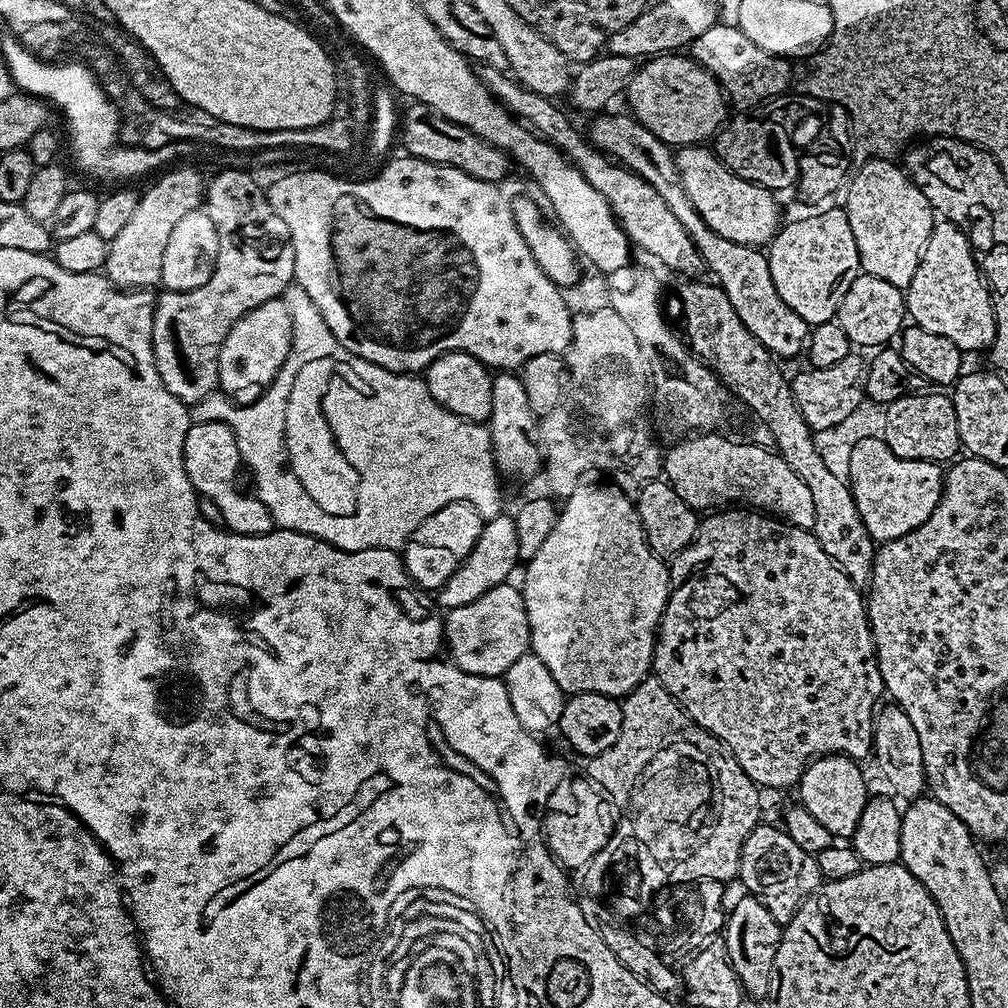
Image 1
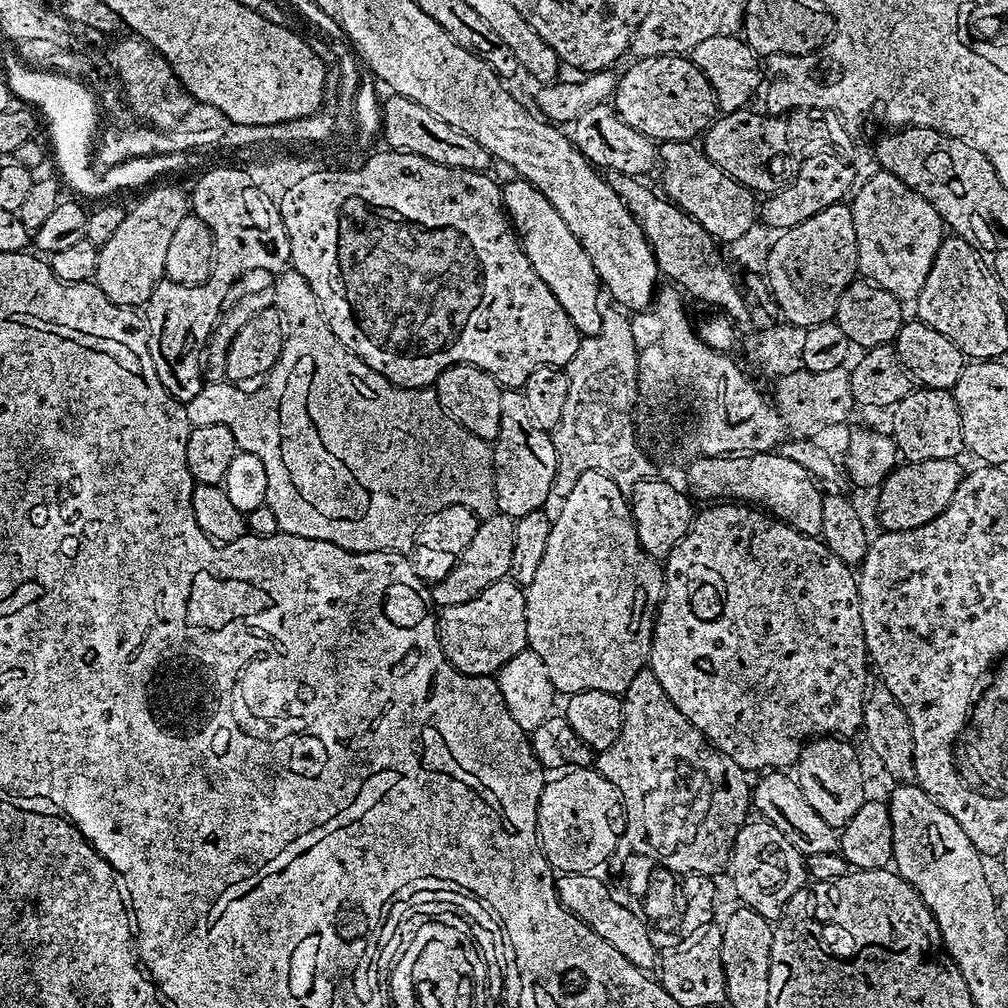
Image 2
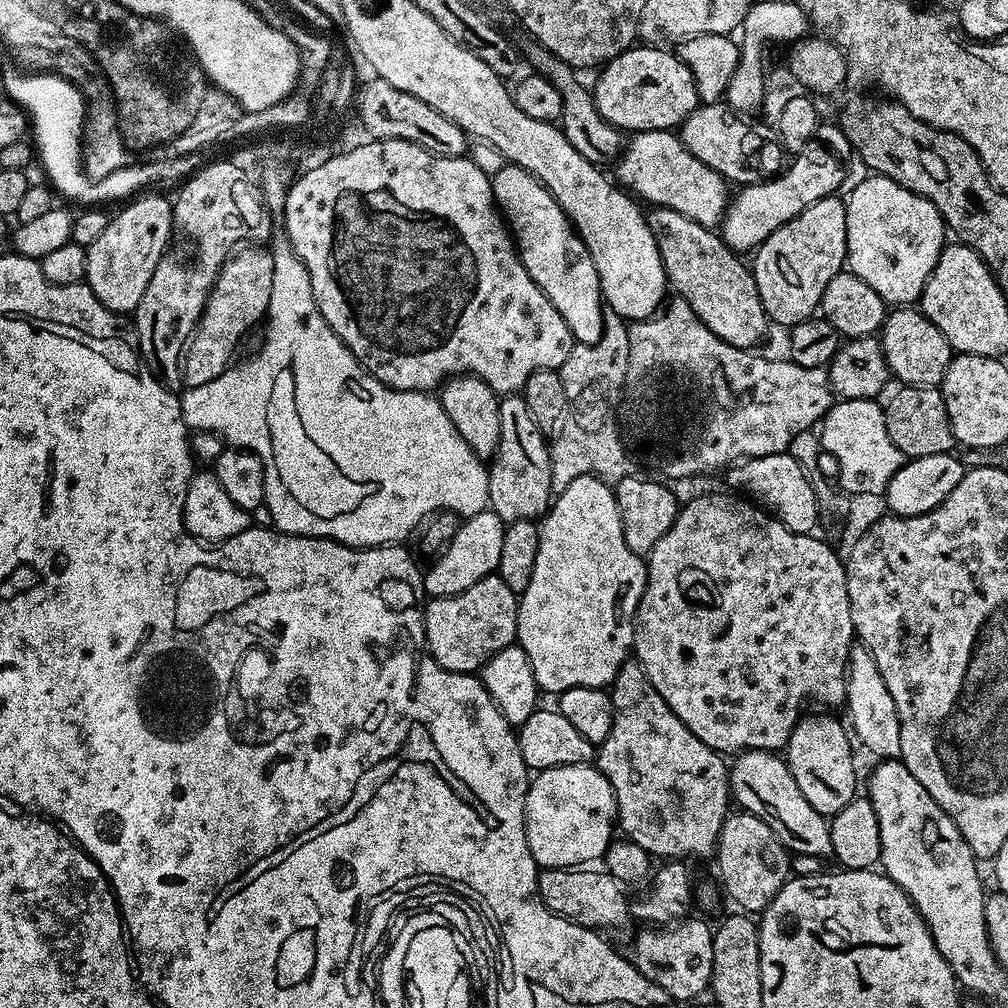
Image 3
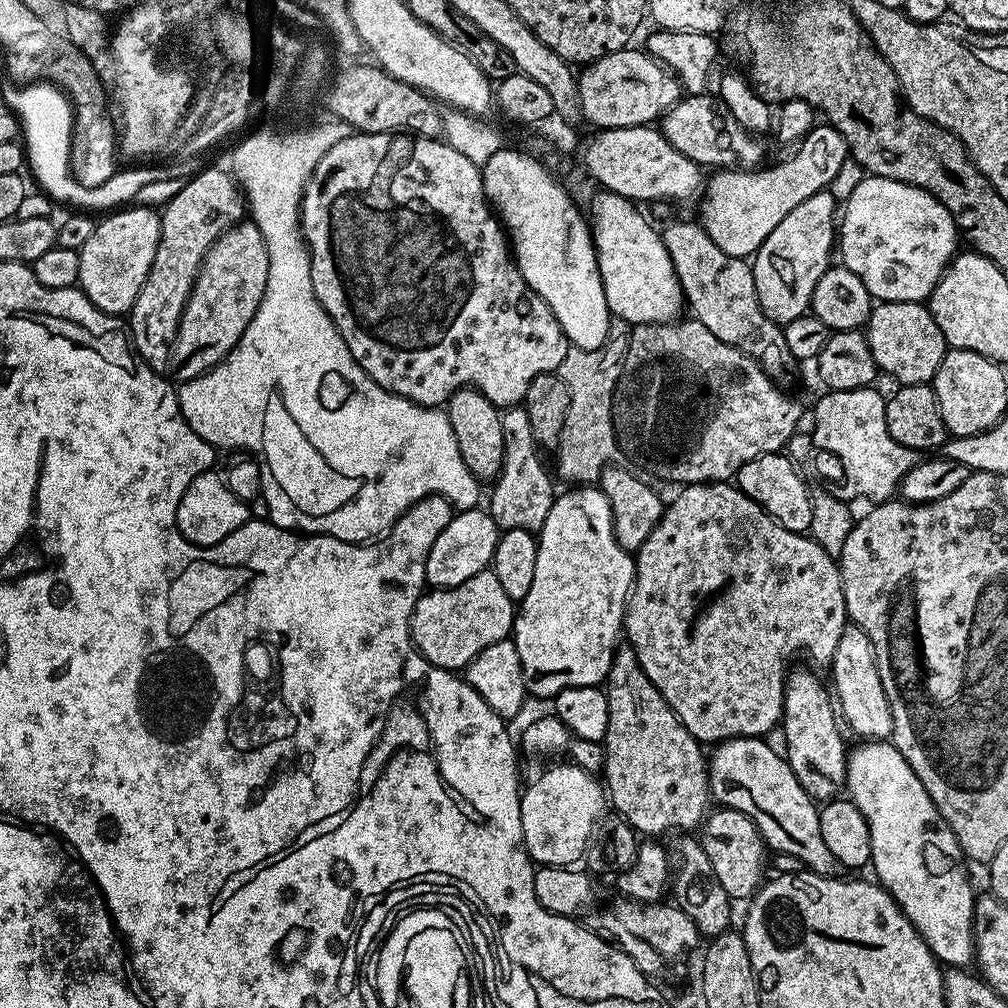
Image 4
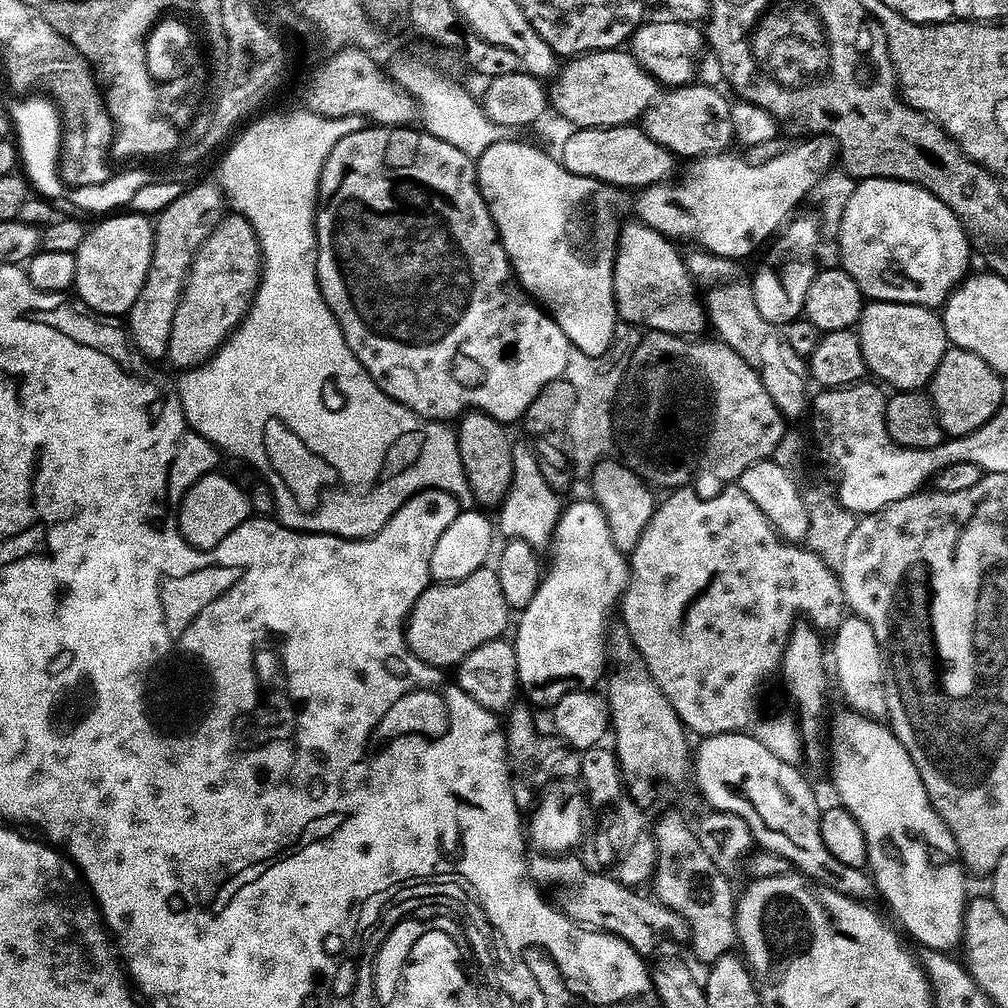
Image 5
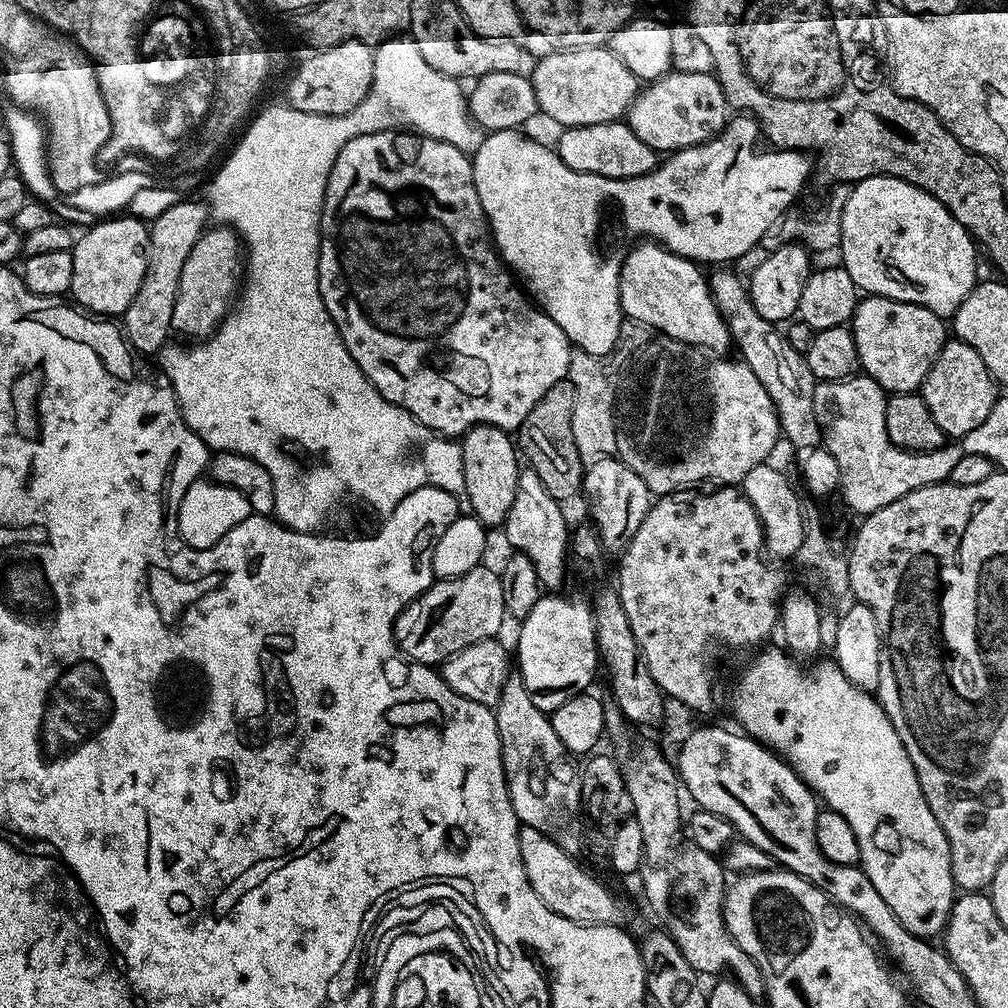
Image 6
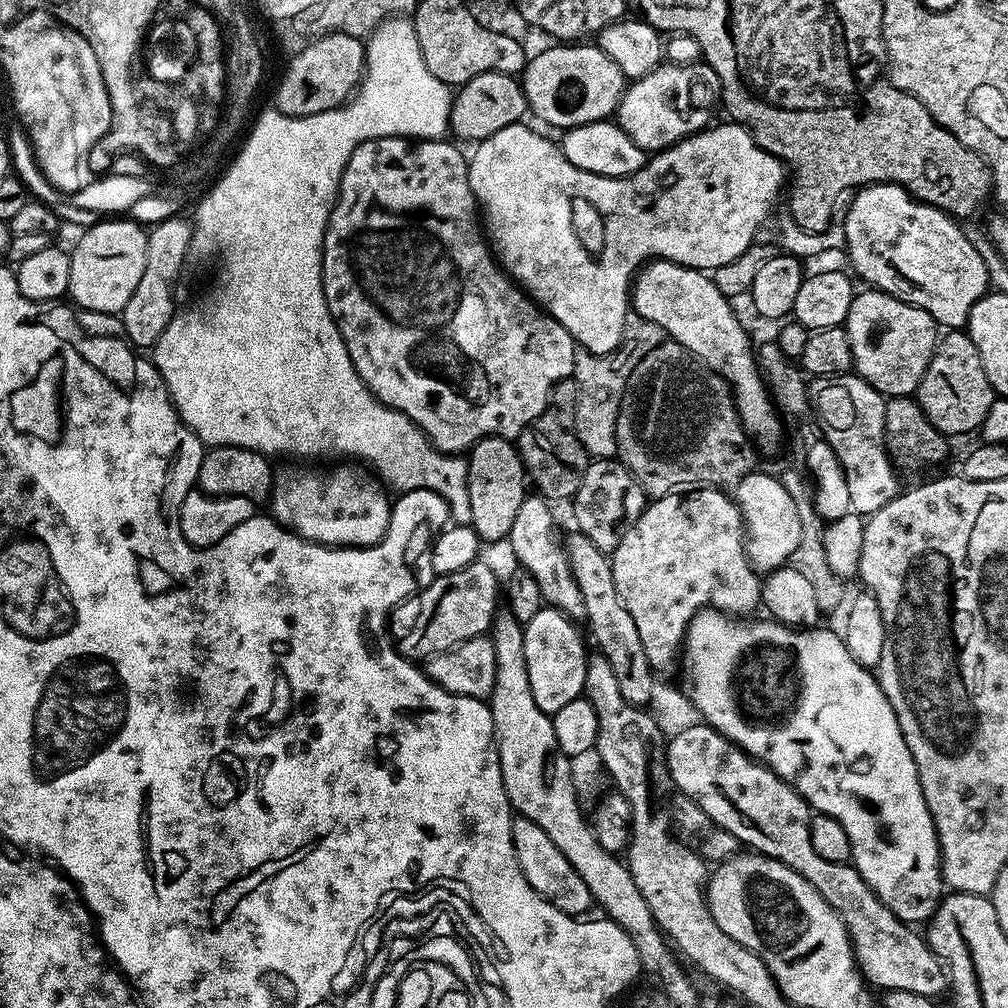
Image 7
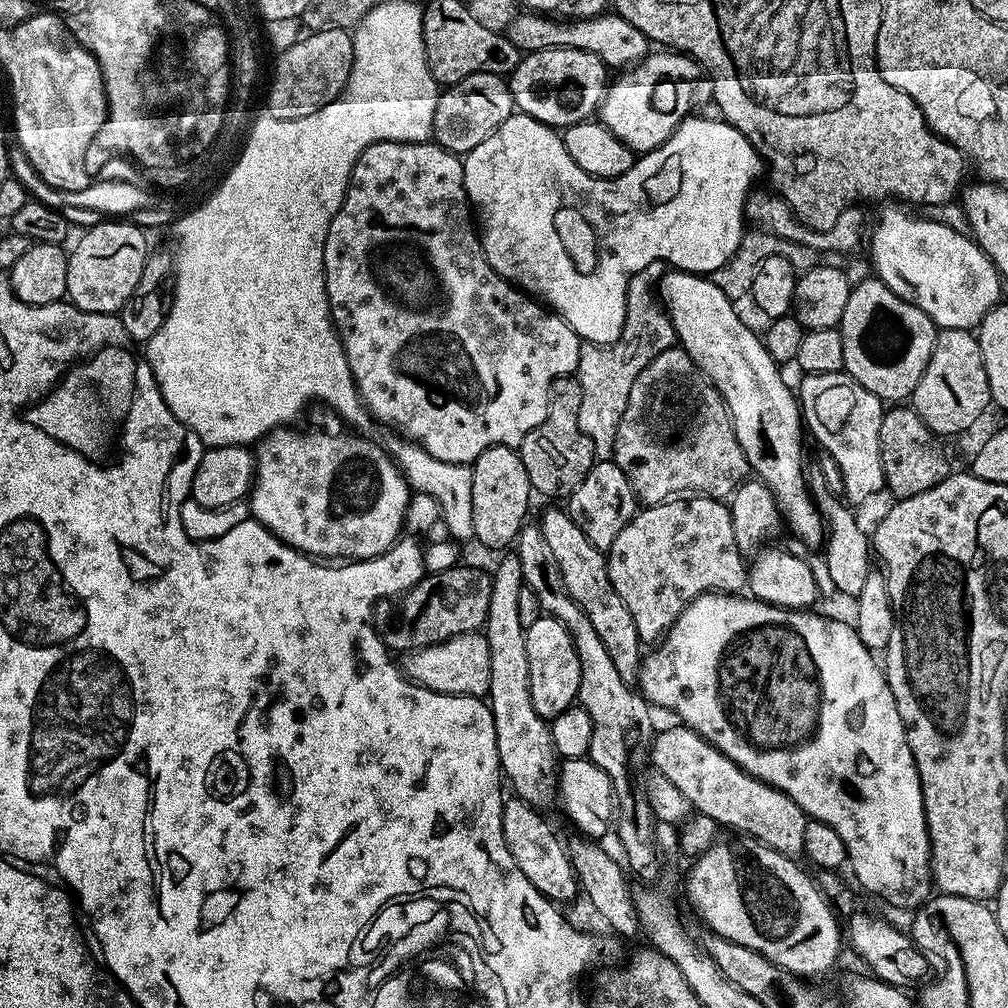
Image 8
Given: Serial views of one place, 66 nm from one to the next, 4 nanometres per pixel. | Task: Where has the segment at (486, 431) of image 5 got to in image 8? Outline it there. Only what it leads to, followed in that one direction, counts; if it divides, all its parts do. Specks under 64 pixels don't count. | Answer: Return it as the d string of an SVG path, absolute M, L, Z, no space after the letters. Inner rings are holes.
M496 444L484 451L471 469L475 543L485 544L488 548L515 545L520 529L529 519L528 503L534 497L534 489L526 474L526 466L522 466L519 451L507 448L505 444Z

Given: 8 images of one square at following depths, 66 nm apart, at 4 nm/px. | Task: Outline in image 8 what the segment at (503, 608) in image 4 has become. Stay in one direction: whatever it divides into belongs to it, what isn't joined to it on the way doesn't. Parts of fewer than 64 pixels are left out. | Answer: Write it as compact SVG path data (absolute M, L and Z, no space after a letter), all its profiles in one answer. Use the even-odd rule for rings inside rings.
M457 566L425 575L409 592L399 597L400 609L388 632L383 633L384 643L393 653L407 654L449 640L463 632L483 629L490 610L491 593L492 577L480 568Z

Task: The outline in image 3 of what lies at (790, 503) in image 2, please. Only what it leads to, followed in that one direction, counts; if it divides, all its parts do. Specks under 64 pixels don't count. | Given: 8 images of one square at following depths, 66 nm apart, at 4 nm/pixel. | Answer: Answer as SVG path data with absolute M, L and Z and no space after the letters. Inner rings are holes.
M754 456L727 469L728 480L745 497L751 498L759 507L767 510L792 532L815 533L816 522L821 519L811 482L802 466L794 457Z

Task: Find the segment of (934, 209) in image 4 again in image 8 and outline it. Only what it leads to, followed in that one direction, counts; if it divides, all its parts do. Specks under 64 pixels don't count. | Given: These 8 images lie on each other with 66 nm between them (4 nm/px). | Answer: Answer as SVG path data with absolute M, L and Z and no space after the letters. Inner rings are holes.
M888 206L884 213L880 216L880 221L876 224L876 229L872 232L872 254L870 254L871 267L874 269L875 275L887 286L895 296L916 304L926 313L931 320L936 323L937 329L942 328L966 328L969 330L979 329L980 323L986 318L986 314L997 304L1001 303L1000 283L1002 277L996 271L996 267L992 264L992 259L983 252L980 245L972 239L971 236L963 237L962 234L950 229L949 226L940 225L938 222L929 218L919 220L916 216L907 216L904 212L892 208L896 206Z

